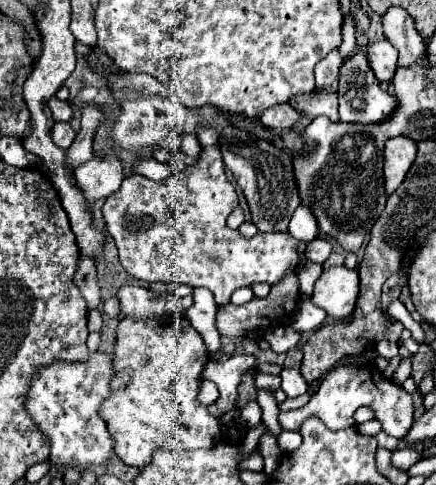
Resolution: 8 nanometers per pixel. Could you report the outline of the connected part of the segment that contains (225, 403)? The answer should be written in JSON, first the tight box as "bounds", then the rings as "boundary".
{"bounds":[203,354,255,412],"boundary":[[[247,354],[231,356],[225,362],[213,362],[213,360],[207,362],[203,378],[215,382],[221,392],[221,398],[215,402],[217,408],[221,408],[223,412],[229,412],[235,408],[237,384],[241,382],[243,372],[247,372],[253,366],[253,362],[255,362],[255,358],[247,356]]]}

